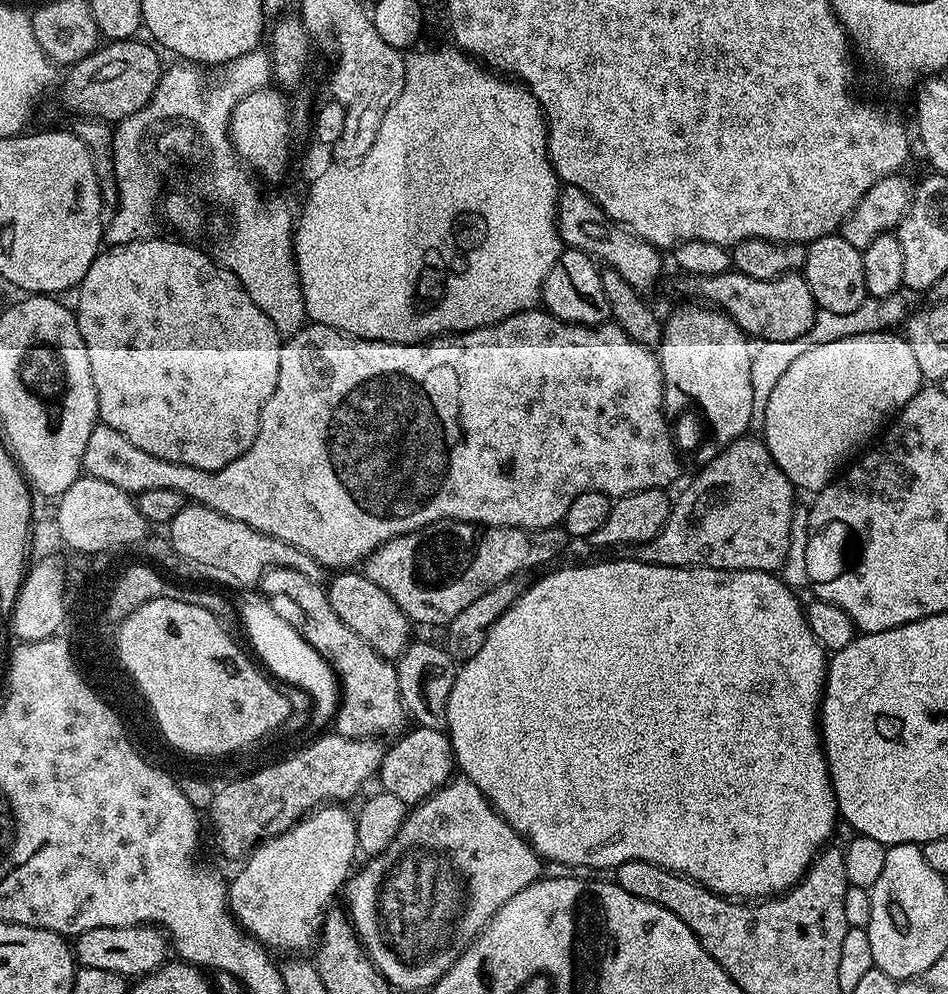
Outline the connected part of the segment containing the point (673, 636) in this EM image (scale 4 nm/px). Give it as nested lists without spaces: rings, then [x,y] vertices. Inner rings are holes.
[[[621,558],[621,560],[608,560],[605,564],[584,564],[581,568],[560,568],[557,572],[547,572],[543,573],[545,576],[541,580],[536,580],[533,584],[529,583],[525,587],[524,593],[510,606],[510,610],[506,610],[506,614],[502,614],[502,618],[498,618],[498,622],[492,624],[482,642],[482,650],[478,650],[478,654],[474,654],[474,658],[463,661],[459,665],[456,681],[450,690],[446,731],[448,741],[452,743],[455,767],[459,771],[460,768],[464,771],[461,772],[463,779],[470,781],[474,786],[478,786],[480,793],[494,805],[501,818],[517,834],[528,841],[528,845],[533,848],[537,856],[545,861],[553,860],[556,864],[565,864],[568,867],[565,869],[608,868],[608,870],[614,870],[622,862],[641,860],[642,862],[657,864],[660,868],[667,868],[669,872],[679,872],[695,880],[697,884],[704,888],[710,889],[717,896],[725,898],[771,897],[774,892],[774,889],[772,889],[772,872],[782,871],[784,864],[798,863],[803,856],[806,858],[805,861],[815,860],[825,845],[831,841],[828,839],[831,838],[836,824],[838,825],[836,795],[832,789],[832,776],[828,773],[828,759],[824,756],[824,742],[820,735],[820,701],[824,699],[824,679],[828,677],[829,657],[826,655],[824,647],[818,642],[818,638],[814,638],[814,634],[810,634],[810,626],[804,617],[802,604],[796,601],[795,594],[779,580],[781,578],[779,575],[771,572],[759,572],[758,570],[746,570],[745,568],[671,568],[661,564],[643,564],[640,560]],[[640,700],[652,700],[652,724],[648,724],[648,708]],[[652,752],[656,752],[656,760],[648,760],[651,758]],[[660,800],[664,800],[664,804],[668,804],[668,800],[676,800],[676,804],[680,804],[683,812],[696,811],[696,816],[700,816],[700,824],[708,824],[708,856],[740,856],[740,868],[746,870],[744,876],[740,876],[740,868],[736,868],[736,864],[724,864],[724,868],[728,868],[728,872],[724,872],[724,876],[736,876],[736,880],[712,880],[712,876],[716,876],[716,868],[720,868],[720,864],[684,864],[684,856],[676,856],[676,860],[672,860],[672,855],[668,849],[670,841],[663,840],[662,844],[656,844],[656,832],[660,832]]]

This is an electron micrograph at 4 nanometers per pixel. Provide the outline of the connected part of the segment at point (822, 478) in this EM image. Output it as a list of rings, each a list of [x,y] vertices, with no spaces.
[[[891,330],[841,338],[821,345],[814,344],[806,354],[799,355],[787,367],[771,391],[766,405],[762,439],[793,489],[805,488],[809,494],[822,491],[857,455],[856,448],[863,449],[869,443],[867,440],[876,431],[879,433],[906,406],[906,402],[910,402],[910,398],[920,392],[925,379],[922,370],[918,370],[914,350],[910,350],[903,335],[895,335],[898,334]]]

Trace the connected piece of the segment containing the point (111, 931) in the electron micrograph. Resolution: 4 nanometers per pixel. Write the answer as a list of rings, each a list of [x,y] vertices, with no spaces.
[[[118,926],[117,928],[95,928],[86,930],[75,937],[74,955],[79,967],[90,970],[110,970],[125,978],[139,978],[155,972],[165,963],[164,956],[170,952],[170,944],[165,933],[155,926]]]

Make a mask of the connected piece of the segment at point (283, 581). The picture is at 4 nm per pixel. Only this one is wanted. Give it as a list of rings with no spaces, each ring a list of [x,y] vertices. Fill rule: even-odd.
[[[269,568],[260,578],[259,591],[268,598],[277,596],[300,611],[298,620],[300,634],[306,643],[325,660],[335,672],[339,683],[339,704],[334,717],[334,732],[337,736],[370,740],[395,737],[405,731],[406,713],[400,700],[400,687],[396,678],[395,663],[387,656],[380,656],[330,606],[325,585],[320,580],[311,580],[293,568]]]

